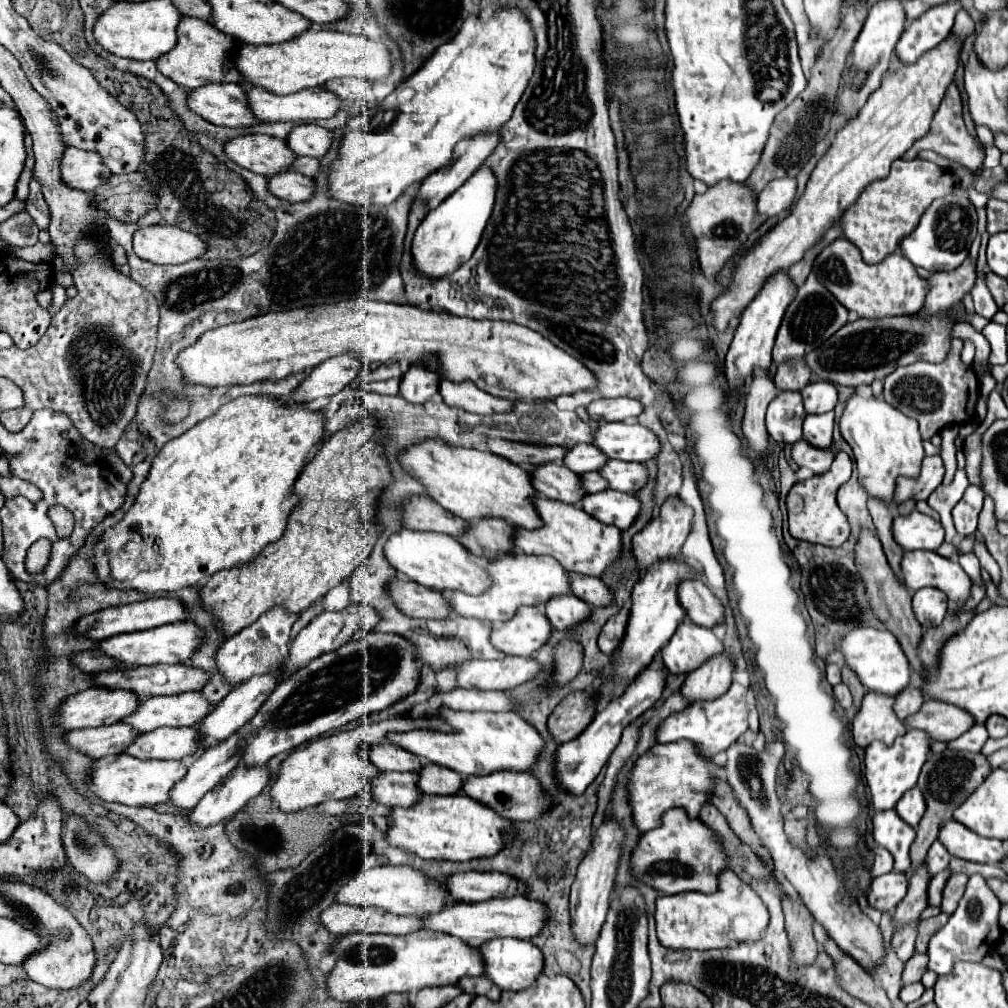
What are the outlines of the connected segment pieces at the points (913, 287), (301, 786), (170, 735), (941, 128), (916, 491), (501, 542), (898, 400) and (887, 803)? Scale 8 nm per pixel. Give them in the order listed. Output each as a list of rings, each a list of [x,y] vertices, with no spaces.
[[[845,237],[835,239],[817,255],[813,273],[843,307],[865,319],[917,313],[927,295],[927,281],[917,275],[915,267],[901,253],[891,253],[881,263],[867,265],[863,263],[859,249]]]
[[[397,717],[387,719],[379,723],[361,725],[355,731],[341,731],[329,737],[321,737],[317,741],[311,741],[303,749],[295,749],[279,767],[279,775],[275,777],[271,785],[271,799],[281,807],[281,811],[291,813],[307,807],[315,807],[329,799],[349,799],[357,795],[361,789],[369,787],[369,781],[377,775],[377,769],[373,763],[359,755],[359,747],[369,747],[373,743],[385,741],[385,735],[389,731],[411,731],[417,727],[431,727],[439,731],[449,731],[449,727],[441,719],[421,719],[413,721],[411,717]]]
[[[159,727],[157,731],[139,733],[123,749],[123,753],[137,759],[183,759],[197,751],[197,727]]]
[[[955,83],[949,85],[943,101],[941,101],[941,107],[937,109],[935,117],[933,117],[933,123],[931,123],[931,129],[925,137],[921,137],[919,141],[915,141],[915,145],[905,153],[903,159],[911,161],[917,157],[919,151],[923,149],[931,149],[935,153],[939,153],[941,157],[949,159],[949,161],[955,161],[963,167],[967,167],[971,173],[975,173],[979,167],[983,167],[983,161],[985,161],[985,145],[981,141],[977,141],[965,127],[963,123],[963,117],[961,117],[961,97],[959,97],[959,91],[955,87]]]
[[[939,455],[925,457],[917,479],[909,479],[909,477],[897,479],[895,497],[893,497],[895,503],[905,503],[911,497],[915,501],[927,501],[927,497],[941,485],[943,475],[945,475],[945,467],[941,457]]]
[[[483,517],[481,521],[471,521],[469,529],[457,539],[475,557],[493,557],[499,551],[513,551],[513,531],[503,519]]]
[[[953,339],[949,355],[943,363],[913,363],[907,367],[897,367],[891,375],[885,377],[885,401],[903,411],[905,415],[917,419],[923,439],[931,439],[947,425],[967,423],[975,415],[979,381],[973,367],[961,361],[961,349],[963,341]]]
[[[911,729],[903,737],[897,737],[891,747],[881,741],[873,741],[865,749],[865,759],[863,759],[865,781],[871,791],[871,803],[875,811],[893,809],[895,803],[901,799],[901,795],[911,787],[915,787],[921,767],[927,761],[927,755],[929,755],[929,737],[925,731],[919,731],[919,729]]]

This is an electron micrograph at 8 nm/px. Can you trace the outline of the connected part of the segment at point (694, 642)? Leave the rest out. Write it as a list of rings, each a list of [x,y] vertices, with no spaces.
[[[681,621],[671,641],[663,647],[663,663],[671,673],[689,673],[707,661],[713,653],[721,651],[723,643],[715,637],[713,629]]]

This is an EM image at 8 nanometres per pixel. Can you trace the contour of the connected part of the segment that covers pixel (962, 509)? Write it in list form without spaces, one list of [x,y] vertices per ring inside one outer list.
[[[969,485],[963,499],[953,507],[953,523],[955,529],[967,537],[977,531],[977,517],[983,507],[983,491],[981,487]]]

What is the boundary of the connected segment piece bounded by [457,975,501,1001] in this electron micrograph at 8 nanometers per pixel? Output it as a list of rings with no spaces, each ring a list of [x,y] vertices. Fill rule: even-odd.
[[[485,975],[481,977],[463,977],[457,981],[457,985],[461,987],[463,993],[471,993],[471,995],[485,995],[491,1001],[497,1001],[501,995],[501,989],[497,989],[489,979],[485,979]]]

